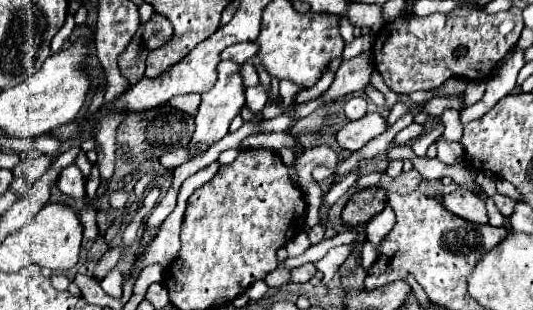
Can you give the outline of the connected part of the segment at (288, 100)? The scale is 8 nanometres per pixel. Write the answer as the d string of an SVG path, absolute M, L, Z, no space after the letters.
M281 79L279 87L281 87L279 91L281 91L280 107L282 110L286 110L295 101L295 95L305 89L305 87L295 87L295 83L291 83L289 79Z

